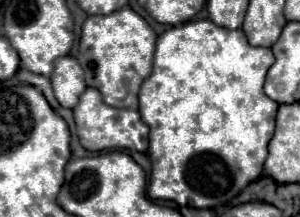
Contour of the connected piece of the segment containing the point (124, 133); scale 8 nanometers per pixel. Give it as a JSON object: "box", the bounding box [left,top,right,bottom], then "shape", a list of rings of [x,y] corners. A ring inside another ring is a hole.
{"box":[74,88,148,152],"shape":[[[86,88],[86,92],[80,98],[80,104],[74,108],[74,120],[76,120],[76,132],[80,138],[80,144],[86,150],[100,152],[106,148],[114,148],[114,150],[126,148],[126,150],[148,152],[148,126],[140,120],[138,110],[114,108],[104,104],[96,88]]]}

